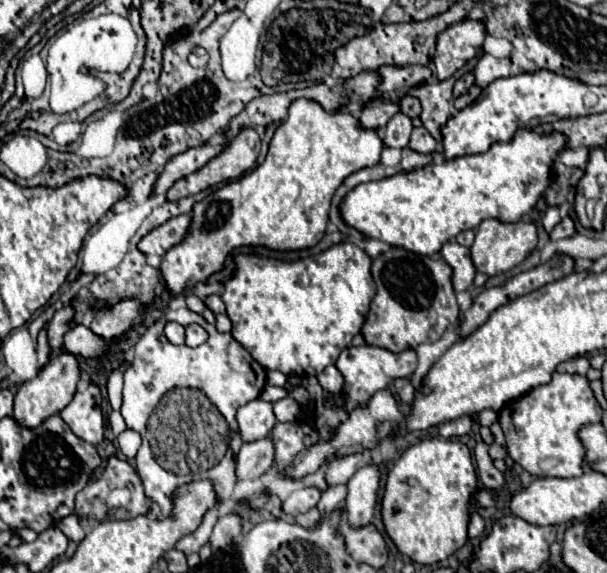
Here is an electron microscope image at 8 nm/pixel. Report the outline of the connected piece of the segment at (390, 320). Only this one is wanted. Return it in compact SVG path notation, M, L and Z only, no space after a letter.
M390 248L388 252L376 256L372 260L372 278L378 292L364 320L364 342L390 352L402 352L440 340L446 328L456 324L460 318L450 276L452 268L440 254L420 256L404 248Z

